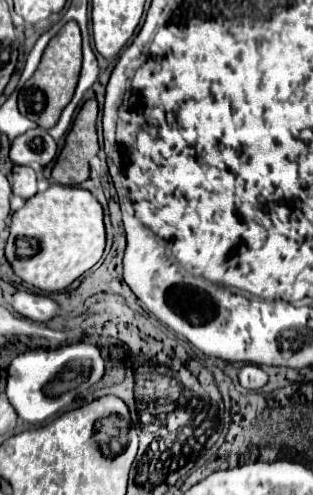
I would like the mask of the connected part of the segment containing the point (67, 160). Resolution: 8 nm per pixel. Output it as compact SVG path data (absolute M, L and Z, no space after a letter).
M88 99L78 111L72 129L68 131L64 149L60 151L52 179L60 185L80 185L90 175L90 159L98 153L98 137L96 137L96 117L98 103L96 99Z

